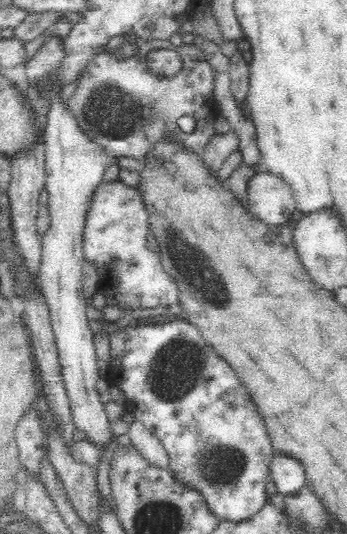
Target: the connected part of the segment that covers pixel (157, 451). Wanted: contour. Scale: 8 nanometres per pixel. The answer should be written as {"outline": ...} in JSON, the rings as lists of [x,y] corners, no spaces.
{"outline":[[[134,420],[128,431],[131,443],[153,466],[168,469],[168,455],[164,445],[155,437],[143,422]]]}

